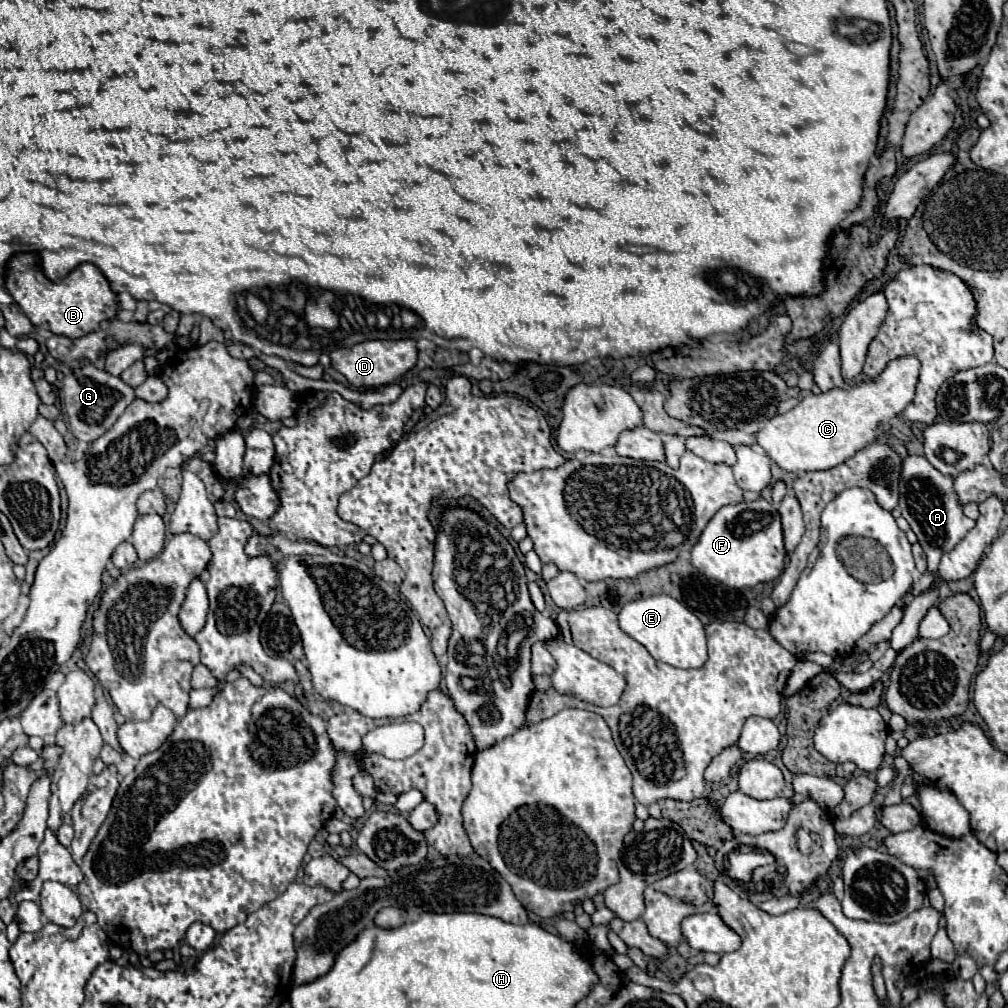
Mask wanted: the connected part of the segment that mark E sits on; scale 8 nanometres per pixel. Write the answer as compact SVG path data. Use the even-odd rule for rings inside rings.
M666 594L630 600L618 614L620 630L642 644L652 658L674 668L700 668L706 662L706 634L704 624L678 600Z

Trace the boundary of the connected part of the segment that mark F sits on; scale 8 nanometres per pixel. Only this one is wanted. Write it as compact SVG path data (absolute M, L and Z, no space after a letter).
M756 500L756 502L738 502L732 506L720 508L712 520L706 524L702 530L698 542L690 550L690 564L700 570L706 578L716 580L718 584L730 586L730 588L752 588L762 582L772 582L780 576L786 560L786 550L784 550L784 540L782 540L782 526L780 526L780 514L774 504L766 500Z

